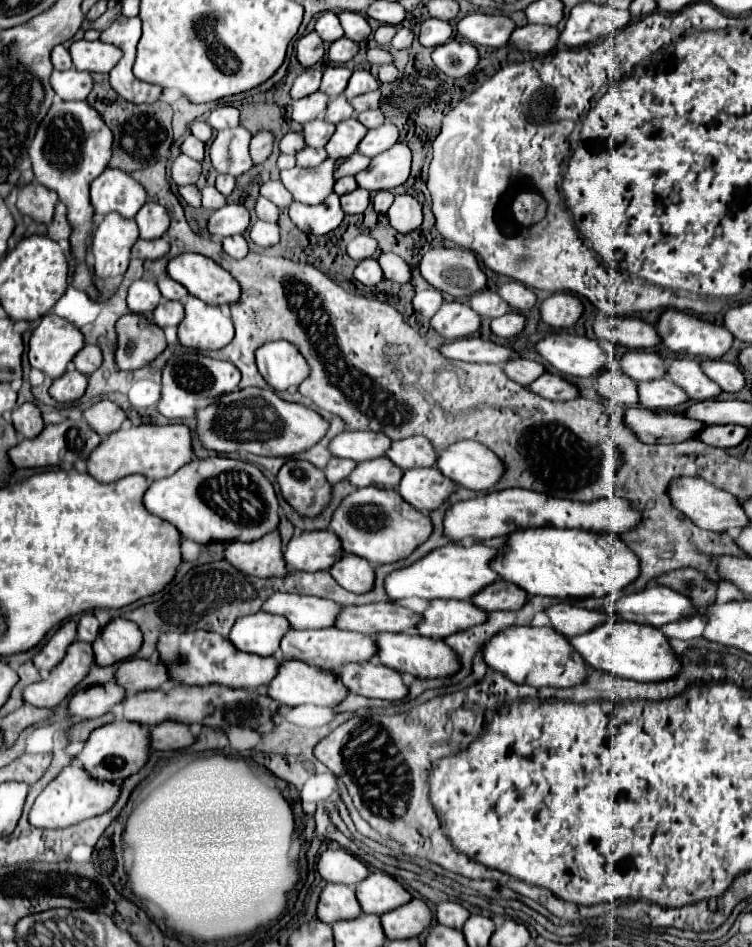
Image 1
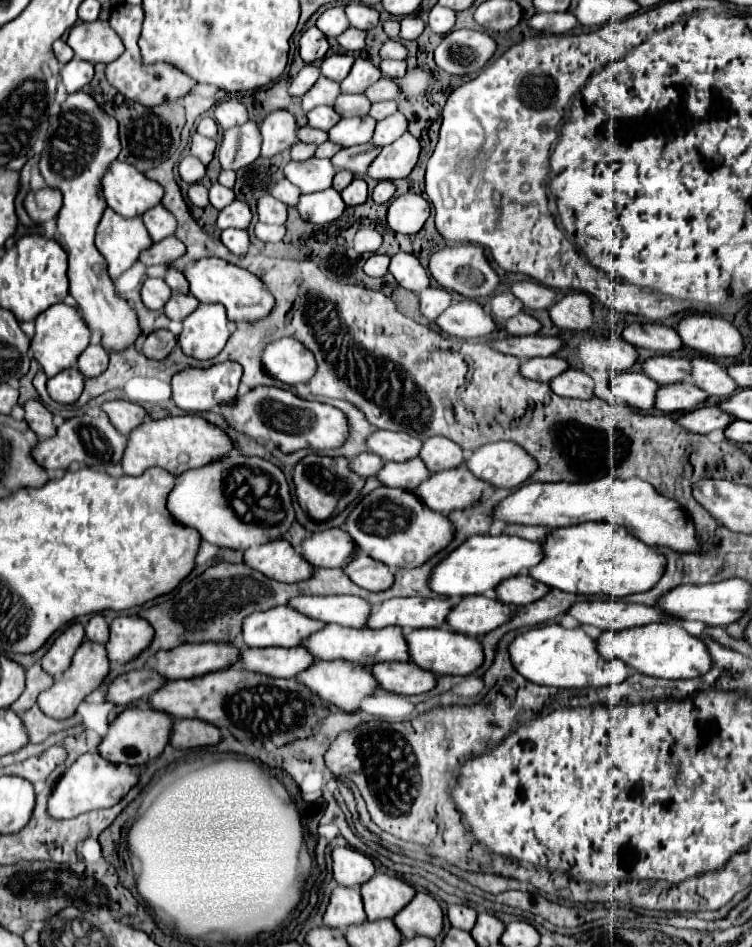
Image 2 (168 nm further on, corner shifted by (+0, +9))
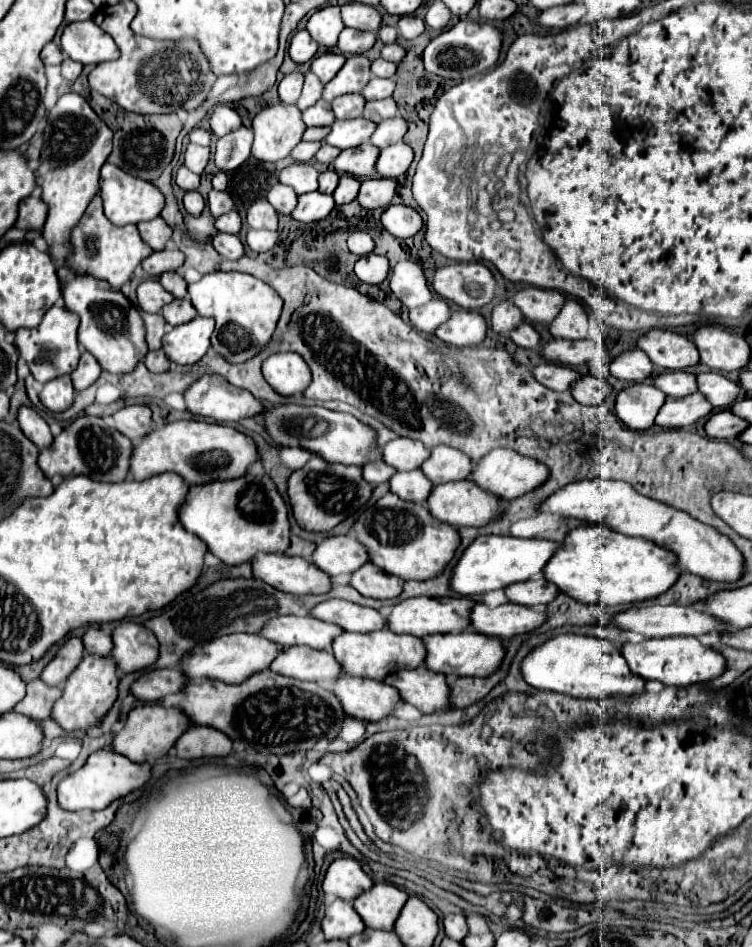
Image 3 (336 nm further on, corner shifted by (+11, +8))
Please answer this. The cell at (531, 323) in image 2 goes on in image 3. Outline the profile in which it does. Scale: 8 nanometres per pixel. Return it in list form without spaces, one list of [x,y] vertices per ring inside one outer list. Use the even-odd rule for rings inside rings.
[[[523,322],[519,324],[519,328],[515,328],[515,332],[509,334],[509,338],[521,346],[521,348],[531,348],[531,350],[537,350],[541,346],[541,338],[539,334],[535,332],[535,328],[529,324],[529,322]]]

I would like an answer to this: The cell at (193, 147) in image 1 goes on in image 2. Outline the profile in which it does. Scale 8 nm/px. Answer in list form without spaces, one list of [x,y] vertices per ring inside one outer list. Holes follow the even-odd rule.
[[[192,131],[192,135],[190,135],[190,153],[192,155],[196,155],[204,165],[208,165],[214,157],[214,151],[216,151],[216,141],[214,139],[202,137],[196,131]]]

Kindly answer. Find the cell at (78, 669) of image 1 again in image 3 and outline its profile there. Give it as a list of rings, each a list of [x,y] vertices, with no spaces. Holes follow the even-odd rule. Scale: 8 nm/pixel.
[[[85,654],[79,668],[69,676],[65,684],[63,696],[53,706],[53,720],[63,726],[67,732],[83,730],[87,732],[93,726],[99,726],[111,706],[115,704],[119,696],[119,676],[117,676],[117,664],[111,656],[93,656]]]

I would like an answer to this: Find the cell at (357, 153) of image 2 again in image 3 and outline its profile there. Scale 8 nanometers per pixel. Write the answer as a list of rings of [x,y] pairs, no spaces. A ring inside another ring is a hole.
[[[365,142],[355,148],[343,150],[333,166],[337,174],[351,174],[355,178],[369,178],[375,174],[375,162],[379,158],[379,148],[371,142]]]

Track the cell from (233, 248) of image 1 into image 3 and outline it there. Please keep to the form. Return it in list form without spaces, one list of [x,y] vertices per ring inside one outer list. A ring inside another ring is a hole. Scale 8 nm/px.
[[[219,232],[217,236],[213,236],[213,248],[227,260],[239,260],[245,254],[245,248],[239,240],[239,236],[235,234],[223,234]]]

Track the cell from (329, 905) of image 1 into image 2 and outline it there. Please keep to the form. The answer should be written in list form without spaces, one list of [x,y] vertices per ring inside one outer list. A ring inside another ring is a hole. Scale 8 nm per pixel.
[[[338,885],[330,895],[330,903],[324,913],[324,925],[334,929],[346,929],[348,925],[364,921],[366,913],[362,909],[360,891],[356,887]]]

